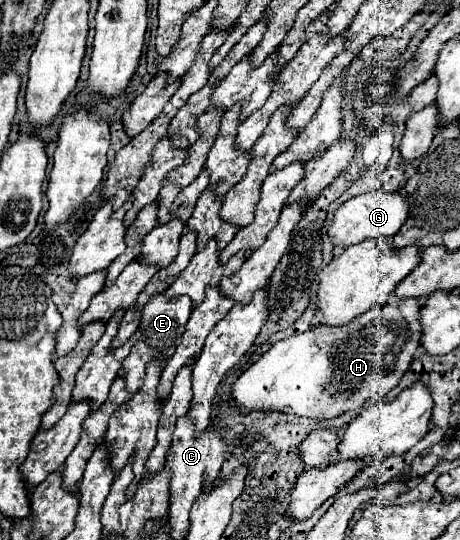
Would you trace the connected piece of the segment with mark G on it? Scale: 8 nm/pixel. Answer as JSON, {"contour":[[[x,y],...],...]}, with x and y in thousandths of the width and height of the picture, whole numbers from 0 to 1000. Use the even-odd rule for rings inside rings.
{"contour":[[[809,352],[796,359],[778,359],[761,370],[752,370],[739,385],[730,385],[726,393],[726,411],[722,422],[713,426],[726,456],[765,456],[778,452],[783,444],[796,441],[822,441],[822,444],[848,444],[870,419],[878,415],[878,407],[887,404],[887,367],[878,363],[878,356],[826,356],[826,352]]]}

